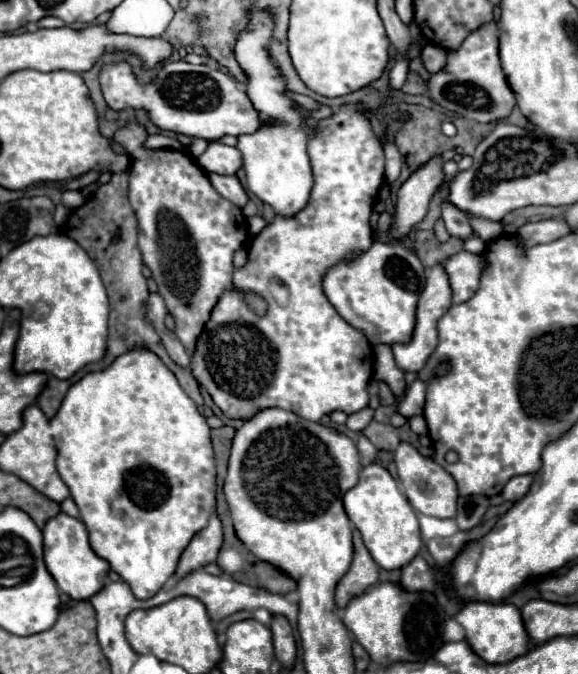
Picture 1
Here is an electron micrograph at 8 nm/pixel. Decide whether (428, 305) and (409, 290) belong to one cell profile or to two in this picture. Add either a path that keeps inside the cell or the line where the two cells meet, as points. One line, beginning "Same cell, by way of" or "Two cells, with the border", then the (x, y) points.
Two cells, with the border (391, 346), (395, 343), (408, 343), (411, 340), (416, 323), (416, 306), (418, 305), (420, 294), (423, 292), (424, 286), (426, 285), (427, 273)

